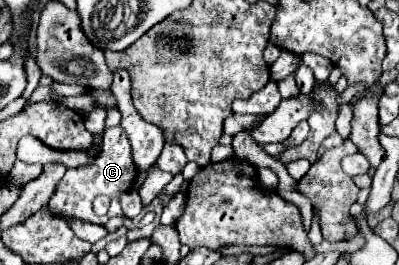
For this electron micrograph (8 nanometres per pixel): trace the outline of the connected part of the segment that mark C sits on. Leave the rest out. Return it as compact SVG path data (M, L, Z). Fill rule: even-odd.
M120 125L110 127L110 129L106 129L106 139L104 139L104 147L102 147L100 155L92 163L68 171L68 175L58 183L58 191L50 199L50 207L62 215L70 215L70 217L98 223L98 225L104 225L112 217L124 217L124 225L130 227L132 221L124 215L124 211L120 207L120 197L122 197L122 193L126 193L134 187L136 177L138 177L138 169L136 169L136 163L132 161L132 149L130 149L128 135L124 135ZM98 195L110 197L110 209L104 217L96 215L94 207L92 207L92 203Z

